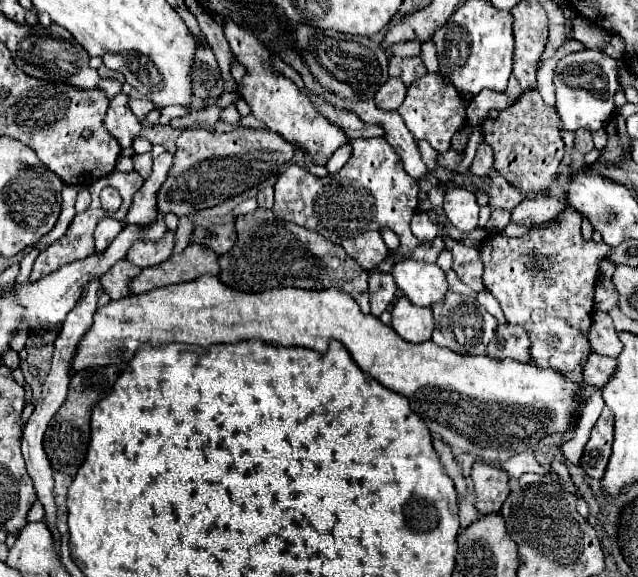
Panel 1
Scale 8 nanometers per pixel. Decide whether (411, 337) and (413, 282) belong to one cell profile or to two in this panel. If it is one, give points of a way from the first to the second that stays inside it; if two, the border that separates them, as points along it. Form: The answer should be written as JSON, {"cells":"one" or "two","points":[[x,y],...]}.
{"cells":"two","points":[[405,296],[414,305],[432,308]]}

